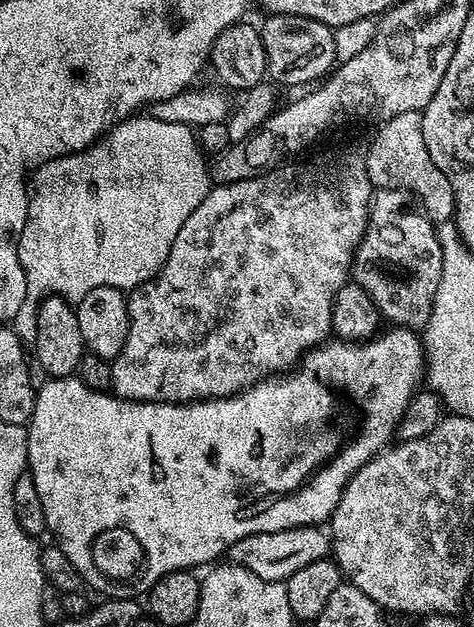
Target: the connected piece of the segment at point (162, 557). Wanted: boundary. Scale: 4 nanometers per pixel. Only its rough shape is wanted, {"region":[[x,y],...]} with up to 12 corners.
{"region":[[405,326],[230,398],[51,378],[50,537],[138,599],[326,523],[425,378]]}

